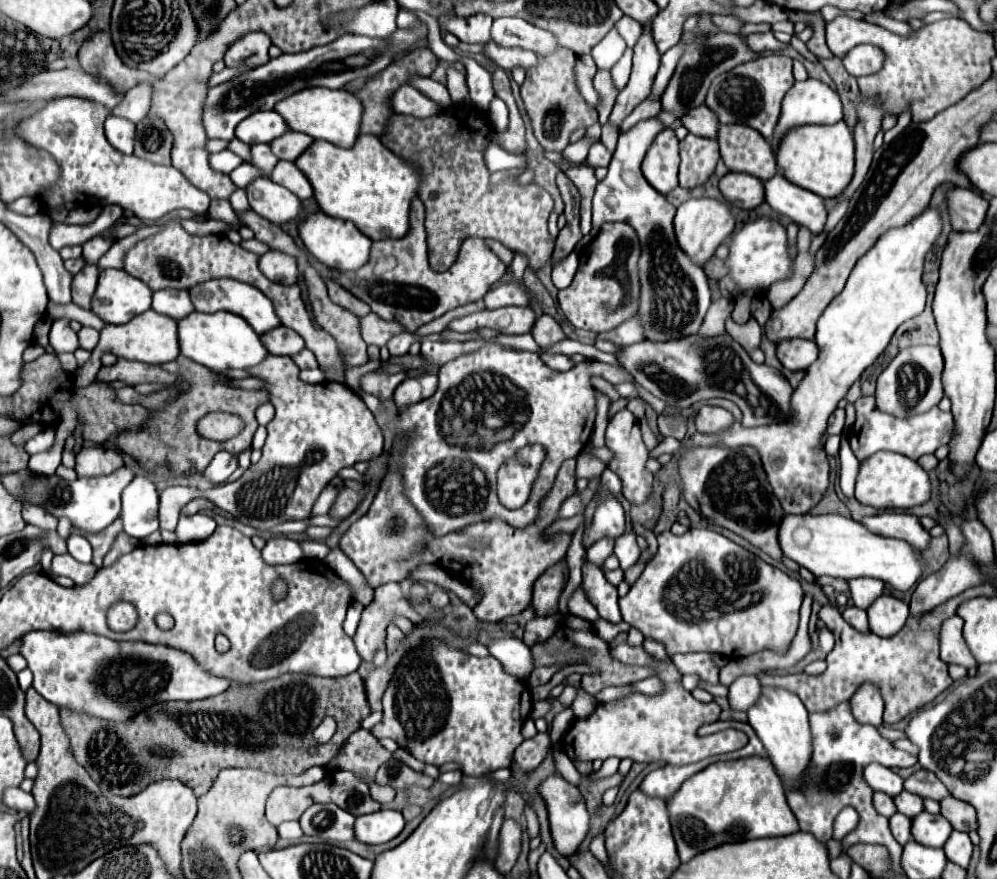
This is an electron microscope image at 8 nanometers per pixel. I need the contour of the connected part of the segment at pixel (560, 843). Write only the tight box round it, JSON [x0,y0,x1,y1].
[537,775,589,857]

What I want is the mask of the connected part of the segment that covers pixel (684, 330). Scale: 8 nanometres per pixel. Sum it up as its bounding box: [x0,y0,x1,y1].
[593,117,711,341]

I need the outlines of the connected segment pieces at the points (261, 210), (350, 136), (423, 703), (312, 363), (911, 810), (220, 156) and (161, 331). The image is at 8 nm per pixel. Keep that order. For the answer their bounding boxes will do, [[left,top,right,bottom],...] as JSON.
[[245,177,301,225],[273,87,361,147],[371,641,531,775],[293,349,319,369],[893,791,923,819],[209,151,243,173],[75,309,179,387]]

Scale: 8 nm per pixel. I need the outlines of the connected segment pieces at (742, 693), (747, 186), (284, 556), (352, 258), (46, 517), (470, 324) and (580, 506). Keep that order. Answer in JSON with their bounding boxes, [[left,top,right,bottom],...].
[[729,675,761,711],[719,173,763,209],[263,537,303,565],[299,211,373,271],[23,503,57,529],[449,307,537,335],[561,495,585,517]]

